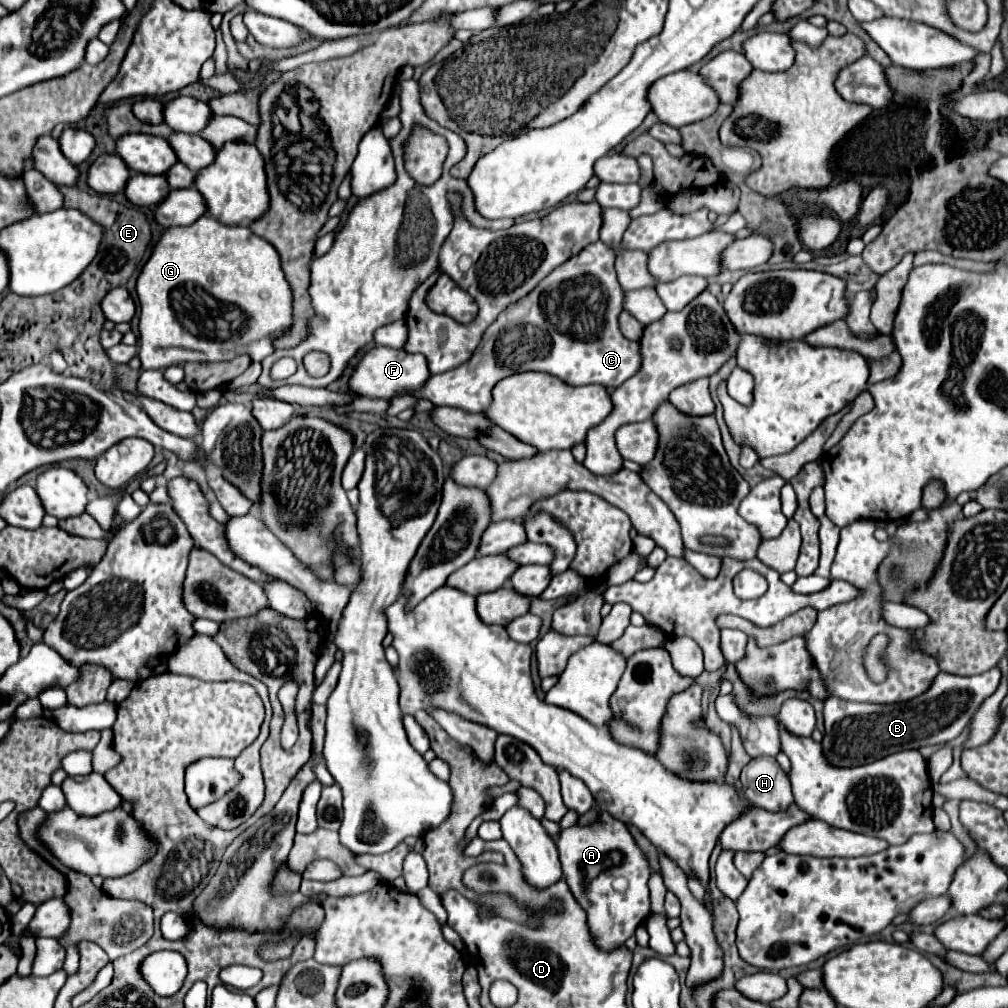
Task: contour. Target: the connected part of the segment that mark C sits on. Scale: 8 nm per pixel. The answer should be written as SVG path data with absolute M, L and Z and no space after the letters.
M599 241L587 245L579 255L571 257L555 271L551 271L529 295L509 305L485 331L481 345L465 363L455 371L433 375L423 387L423 397L433 401L437 407L451 405L469 413L483 413L491 405L491 391L501 379L523 373L523 371L545 371L569 385L589 385L601 383L607 387L619 387L641 367L641 347L639 341L629 341L619 329L619 313L623 311L625 291L617 281L615 267L599 267Z

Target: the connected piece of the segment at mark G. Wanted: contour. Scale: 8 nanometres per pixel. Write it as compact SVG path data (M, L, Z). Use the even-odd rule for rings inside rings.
M211 215L199 217L199 221L189 227L171 227L163 233L153 255L141 269L137 295L141 305L139 359L143 371L183 363L231 361L239 355L249 355L251 361L263 361L275 351L273 341L285 335L293 325L291 285L281 269L275 247L249 231L249 227L227 227Z

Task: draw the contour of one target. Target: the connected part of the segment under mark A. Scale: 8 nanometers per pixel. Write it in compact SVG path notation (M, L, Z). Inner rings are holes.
M599 811L599 825L573 825L569 829L563 829L557 841L557 849L567 883L573 895L579 899L579 905L587 911L589 927L595 935L595 941L599 941L603 949L623 945L635 933L637 925L641 925L641 921L645 921L645 917L649 917L651 913L651 899L647 887L651 865L647 861L647 855L635 843L627 825L617 819L611 819L611 815L605 815L605 811ZM615 877L625 877L629 881L625 893L617 893L613 889L611 881Z

